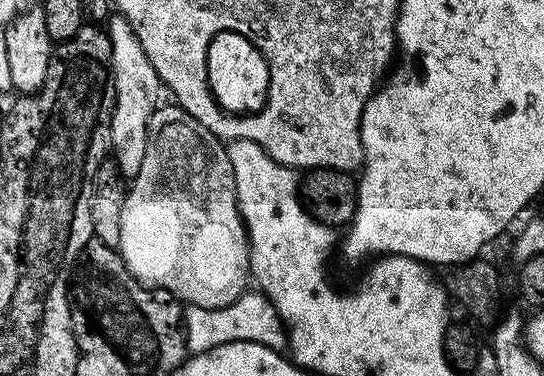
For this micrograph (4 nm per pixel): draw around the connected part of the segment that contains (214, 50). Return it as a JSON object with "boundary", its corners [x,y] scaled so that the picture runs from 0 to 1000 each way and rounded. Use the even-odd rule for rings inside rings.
{"boundary":[[[397,80],[390,85],[390,96],[379,112],[379,133],[375,133],[375,234],[379,250],[390,271],[390,282],[397,287],[401,309],[423,314],[423,319],[463,319],[463,314],[478,314],[489,293],[489,255],[496,255],[496,176],[493,160],[482,138],[482,128],[449,85],[441,80]]]}

